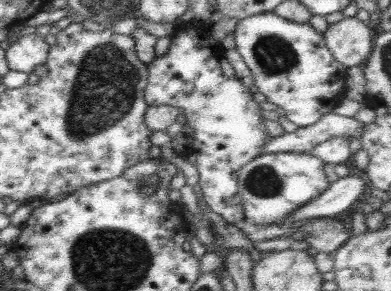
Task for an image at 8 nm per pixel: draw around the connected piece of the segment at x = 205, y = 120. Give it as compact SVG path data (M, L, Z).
M194 20L188 21L186 23L179 22L174 33L171 35L172 39L168 52L163 56L156 57L156 59L154 59L152 63L147 64L148 79L147 85L145 87L144 99L146 100L146 102L148 102L149 106L170 105L177 108L182 108L182 113L184 113L187 118L184 126L186 125L192 128L194 133L193 141L188 144L188 147L186 149L186 154L189 155L187 160L198 168L198 172L200 173L200 181L198 185L201 188L203 200L206 203L206 206L210 208L210 211L214 212L215 214L220 214L224 218L224 220L226 220L226 222L239 228L239 222L241 221L241 219L244 219L245 216L241 205L239 188L237 185L238 175L242 167L245 167L248 162L252 161L252 159L260 156L260 150L264 148L264 142L268 140L269 135L268 133L266 133L266 129L264 129L264 119L261 115L262 109L260 108L260 105L254 101L254 97L252 97L253 89L245 87L242 84L240 78L227 78L224 76L222 68L220 67L220 56L217 53L218 49L221 49L220 42L212 37L208 29L209 27L207 24Z

